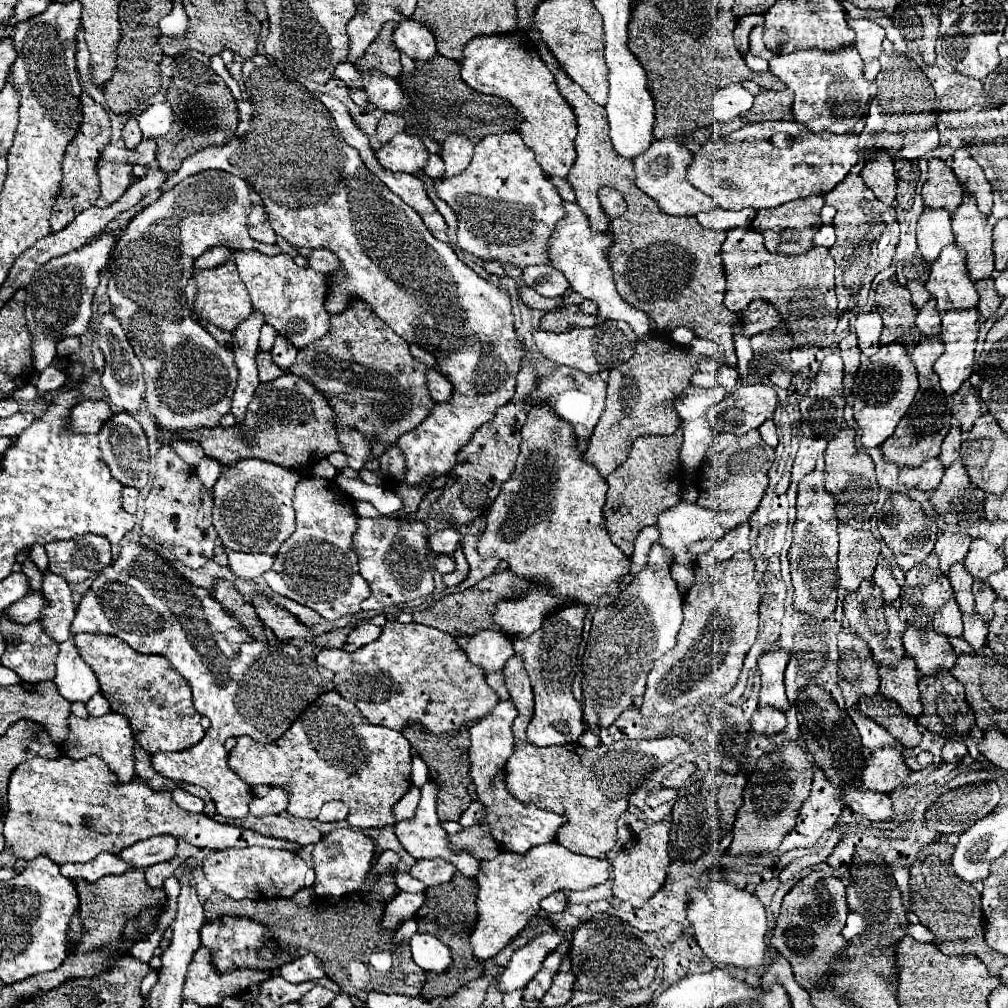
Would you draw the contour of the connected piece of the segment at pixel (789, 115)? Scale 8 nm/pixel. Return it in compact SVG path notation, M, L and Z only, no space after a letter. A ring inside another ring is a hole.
M761 89L759 95L755 95L753 109L769 109L769 111L765 111L767 115L763 115L763 111L761 111L759 117L788 121L794 120L791 105L793 105L793 93L789 89L783 89L783 91ZM783 109L787 109L787 112L783 112Z

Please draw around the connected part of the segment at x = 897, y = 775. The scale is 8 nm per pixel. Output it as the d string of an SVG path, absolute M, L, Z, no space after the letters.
M879 747L863 769L863 785L877 793L891 793L907 781L911 769L903 763L903 757L893 747Z

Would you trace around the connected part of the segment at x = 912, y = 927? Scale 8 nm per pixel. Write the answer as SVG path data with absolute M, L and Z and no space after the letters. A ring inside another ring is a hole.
M907 923L905 933L911 935L915 941L933 941L933 933L921 923Z

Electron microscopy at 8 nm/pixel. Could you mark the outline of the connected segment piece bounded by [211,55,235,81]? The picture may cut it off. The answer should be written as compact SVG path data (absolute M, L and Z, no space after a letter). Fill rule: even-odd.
M219 55L211 57L211 67L213 67L213 71L215 71L223 81L235 81L235 79L231 77L231 73L227 71L227 67L225 67L225 63L223 63L223 59L221 59Z

